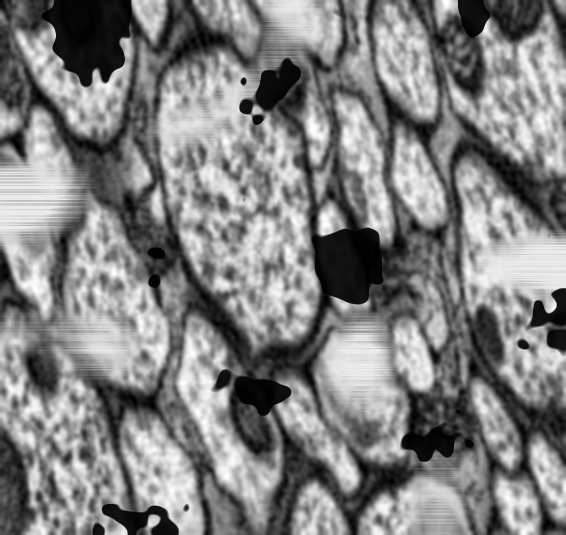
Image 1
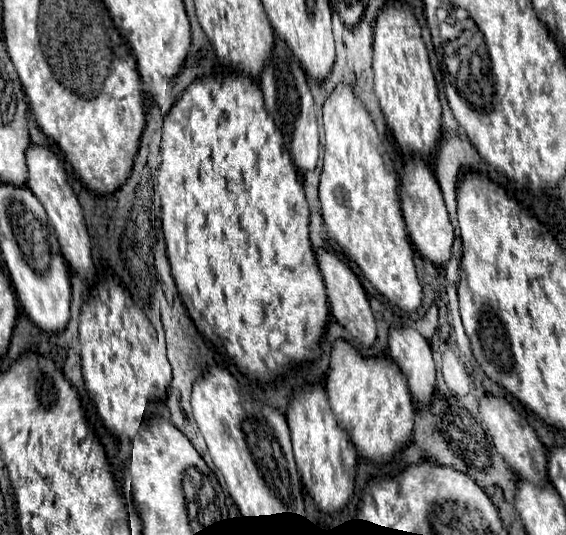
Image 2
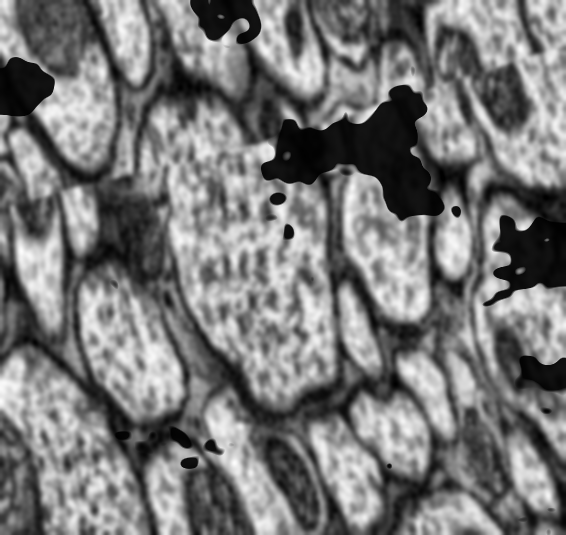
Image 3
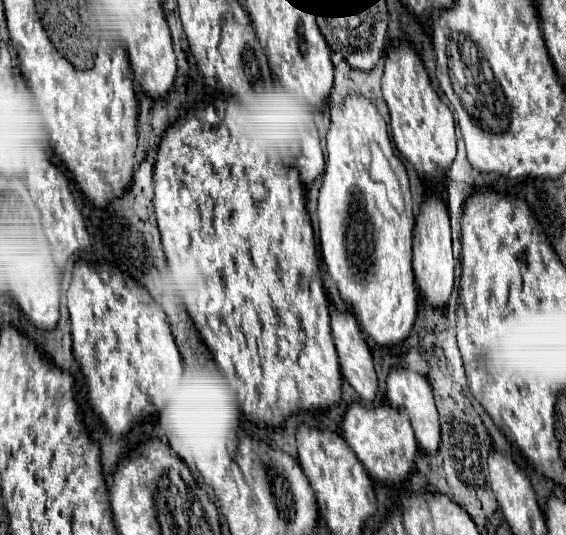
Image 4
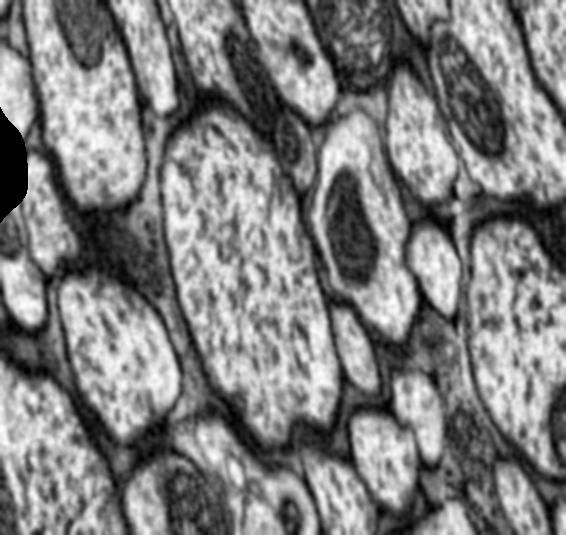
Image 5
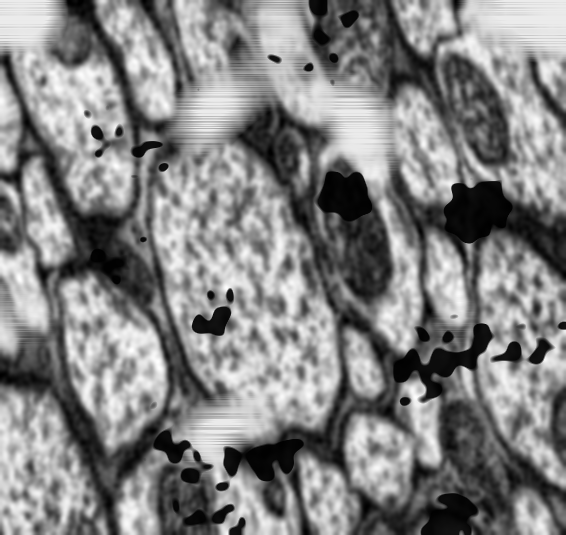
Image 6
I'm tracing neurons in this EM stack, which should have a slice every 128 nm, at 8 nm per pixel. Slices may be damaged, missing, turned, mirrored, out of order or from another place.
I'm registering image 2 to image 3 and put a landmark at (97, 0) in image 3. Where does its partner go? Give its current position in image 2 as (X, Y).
(125, 30)

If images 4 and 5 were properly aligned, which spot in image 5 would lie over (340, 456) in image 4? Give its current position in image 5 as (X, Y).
(343, 470)

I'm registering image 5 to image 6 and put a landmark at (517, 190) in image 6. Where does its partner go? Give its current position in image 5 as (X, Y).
(513, 187)

